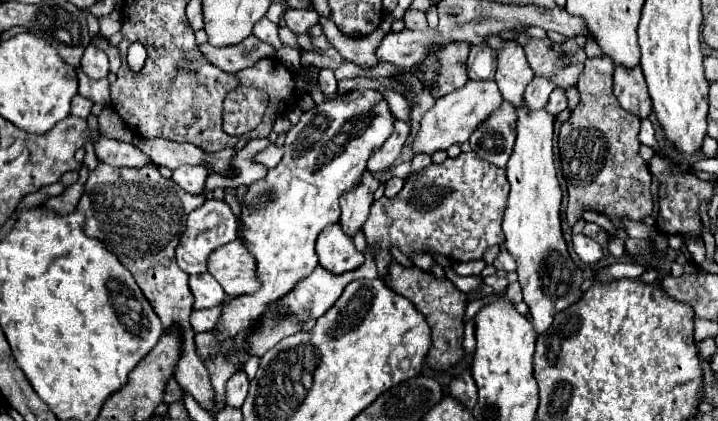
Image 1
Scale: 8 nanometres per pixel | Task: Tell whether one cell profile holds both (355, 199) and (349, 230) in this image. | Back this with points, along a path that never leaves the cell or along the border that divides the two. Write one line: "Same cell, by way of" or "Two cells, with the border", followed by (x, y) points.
Same cell, by way of (354, 219)

